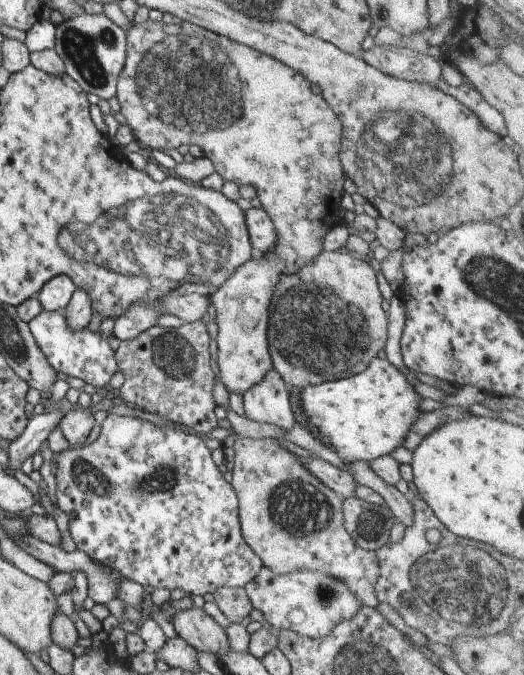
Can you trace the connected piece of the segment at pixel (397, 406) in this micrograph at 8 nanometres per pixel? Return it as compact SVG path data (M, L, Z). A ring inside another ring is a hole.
M371 358L367 368L357 375L307 386L299 390L301 416L313 439L335 452L343 463L369 463L400 448L419 416L421 396L407 378L386 359Z

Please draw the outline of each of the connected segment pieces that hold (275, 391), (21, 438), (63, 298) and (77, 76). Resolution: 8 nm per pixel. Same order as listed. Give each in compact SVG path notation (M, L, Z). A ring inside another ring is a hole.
M270 369L260 382L242 394L243 416L289 430L294 417L289 403L289 389L275 370Z
M52 409L43 411L42 414L31 416L23 430L15 440L8 442L6 453L8 455L7 466L4 472L13 477L15 470L21 470L25 461L31 460L33 454L38 451L41 443L44 442L51 430L55 430L61 410Z
M59 274L53 276L51 280L47 280L36 293L35 298L42 310L62 312L69 302L73 290L73 282L67 276Z
M81 14L63 20L55 27L54 52L61 58L64 72L77 82L87 94L97 96L100 101L115 97L115 84L125 62L125 31L108 20L103 14Z

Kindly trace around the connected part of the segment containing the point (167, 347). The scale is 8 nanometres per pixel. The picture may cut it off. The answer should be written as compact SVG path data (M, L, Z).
M197 320L183 323L179 328L163 328L154 325L141 332L136 338L121 341L115 350L115 362L125 380L113 393L117 394L126 406L128 404L139 406L143 411L155 413L169 423L191 430L194 435L207 435L217 427L218 422L213 413L216 405L211 398L211 390L217 378L209 368L209 359L211 359L209 340L205 324Z

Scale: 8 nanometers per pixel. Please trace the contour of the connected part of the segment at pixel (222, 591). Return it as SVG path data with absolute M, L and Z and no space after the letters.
M219 586L212 596L213 603L229 623L239 623L251 612L251 604L243 588Z

